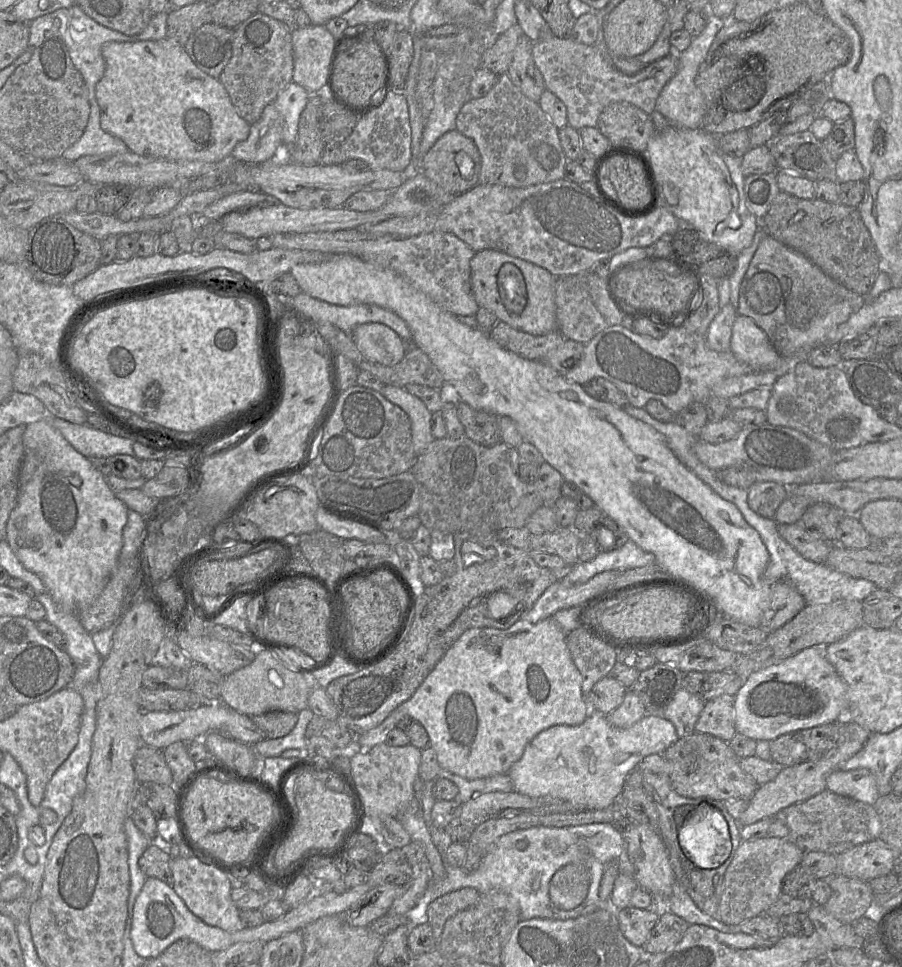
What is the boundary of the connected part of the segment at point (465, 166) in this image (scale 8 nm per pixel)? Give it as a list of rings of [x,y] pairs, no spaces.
[[[456,129],[440,137],[422,157],[421,173],[447,193],[458,195],[479,184],[481,156],[474,141]]]

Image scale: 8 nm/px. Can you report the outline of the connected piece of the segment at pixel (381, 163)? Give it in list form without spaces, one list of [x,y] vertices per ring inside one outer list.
[[[391,91],[384,103],[362,117],[342,143],[345,162],[350,159],[364,160],[373,170],[405,170],[412,160],[412,132],[410,126],[408,104],[403,92]]]

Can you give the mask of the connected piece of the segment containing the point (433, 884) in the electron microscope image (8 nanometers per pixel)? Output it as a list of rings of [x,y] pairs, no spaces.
[[[436,779],[425,781],[421,793],[415,793],[423,813],[424,821],[429,829],[433,844],[439,851],[446,869],[446,875],[440,881],[432,879],[425,891],[423,904],[464,887],[476,889],[480,894],[491,890],[500,890],[512,896],[519,904],[521,920],[544,918],[567,920],[579,917],[601,909],[599,898],[600,883],[605,872],[606,864],[614,859],[618,861],[619,874],[634,877],[634,867],[627,855],[627,844],[622,830],[612,823],[589,823],[565,827],[535,826],[519,829],[502,835],[484,854],[479,867],[473,872],[466,872],[462,867],[452,867],[447,864],[446,852],[452,843],[450,835],[444,829],[433,825],[432,808],[437,801],[434,797]]]

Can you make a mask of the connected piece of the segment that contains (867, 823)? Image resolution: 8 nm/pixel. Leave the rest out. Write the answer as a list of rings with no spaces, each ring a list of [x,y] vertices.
[[[828,789],[815,796],[780,810],[774,817],[789,828],[788,839],[804,853],[817,851],[838,855],[879,838],[881,821],[874,806]]]

